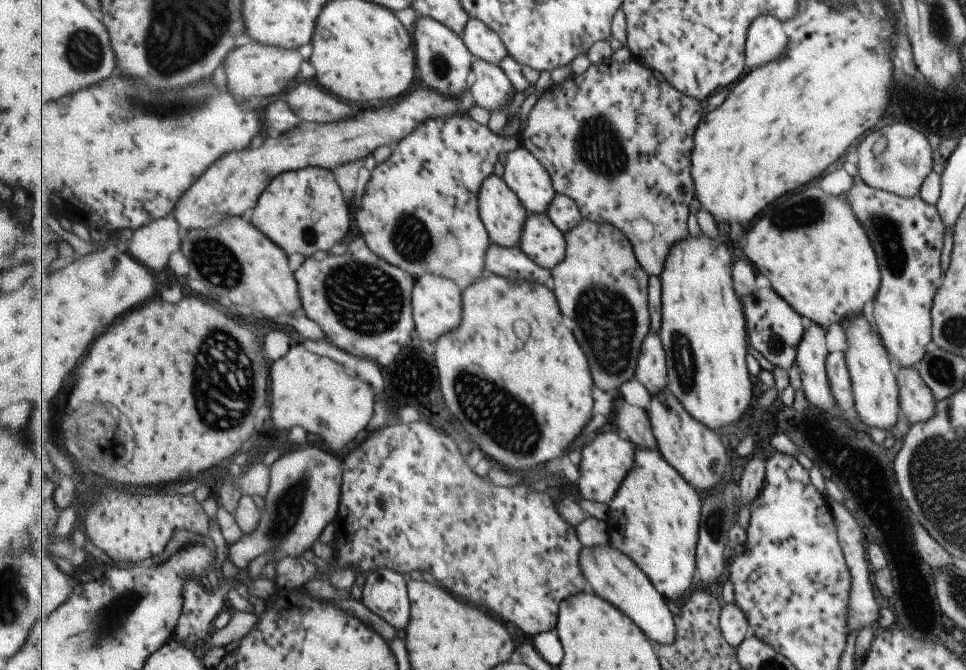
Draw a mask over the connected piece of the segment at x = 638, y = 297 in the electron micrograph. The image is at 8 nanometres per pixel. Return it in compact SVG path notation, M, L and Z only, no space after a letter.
M583 220L566 235L566 257L551 269L550 286L559 304L563 304L563 314L573 320L575 336L581 338L587 356L591 356L591 370L595 372L595 384L601 390L617 391L636 374L645 337L652 330L649 308L648 284L650 273L638 261L634 245L625 233L613 225L601 224L592 220Z

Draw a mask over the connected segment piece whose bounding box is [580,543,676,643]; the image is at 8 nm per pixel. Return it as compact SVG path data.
M609 543L605 546L583 547L580 560L583 574L595 593L629 615L652 642L674 643L676 624L674 615L667 606L667 598L657 590L653 581L631 557Z

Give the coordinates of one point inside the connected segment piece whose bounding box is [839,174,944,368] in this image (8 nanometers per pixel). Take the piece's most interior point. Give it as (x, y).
(905, 233)

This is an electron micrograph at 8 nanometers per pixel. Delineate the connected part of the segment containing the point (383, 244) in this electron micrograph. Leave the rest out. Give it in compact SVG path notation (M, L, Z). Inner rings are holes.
M453 115L452 117L442 117L437 120L429 120L427 124L423 124L423 128L419 128L419 132L415 132L415 136L407 136L407 140L403 140L403 144L399 144L399 148L393 148L393 156L391 156L391 164L389 160L385 164L379 164L373 172L373 178L369 180L369 186L365 190L365 196L362 195L360 207L356 212L356 224L360 229L361 236L368 242L369 248L380 257L388 260L392 265L402 268L405 272L411 273L415 278L427 273L435 276L442 276L454 280L464 291L469 288L478 278L487 274L486 270L486 254L490 249L490 233L486 229L480 215L479 191L482 184L495 172L495 164L499 160L499 154L508 153L521 147L520 133L515 134L511 138L501 138L498 133L492 132L487 125L479 124L467 115Z

